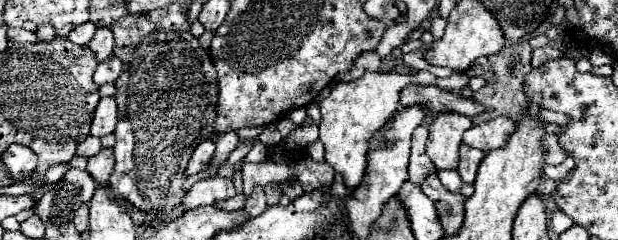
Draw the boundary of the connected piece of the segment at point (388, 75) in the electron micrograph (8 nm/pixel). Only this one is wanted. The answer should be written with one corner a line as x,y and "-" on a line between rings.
420,70
417,74
397,74
397,72
365,72
359,80
339,82
325,100
319,102
321,124
319,140
325,146
325,160
343,176
345,186
357,188
363,180
367,168
367,142
373,130
379,130
393,112
399,110
401,90
409,84
434,85
445,90
460,90
468,86
469,77
462,72
455,72
446,78

